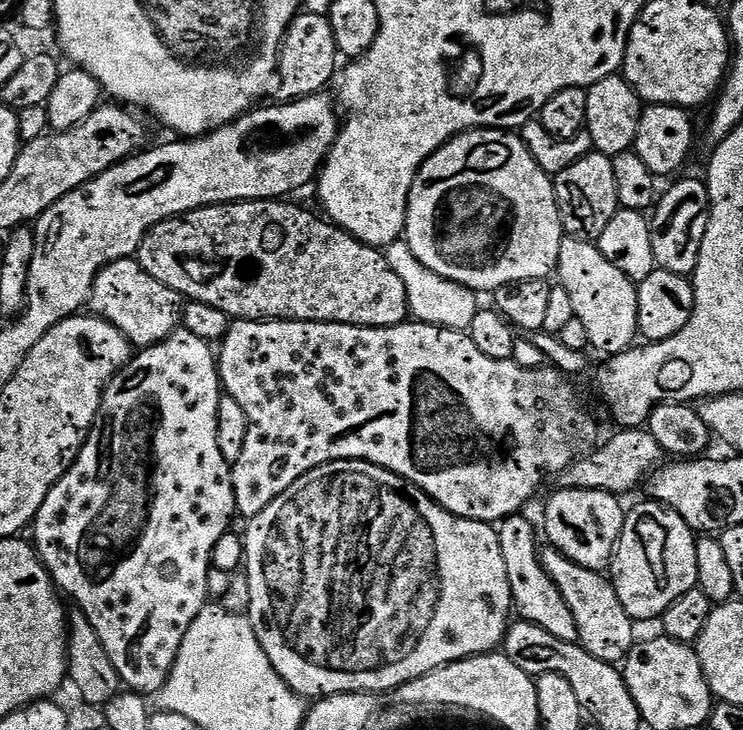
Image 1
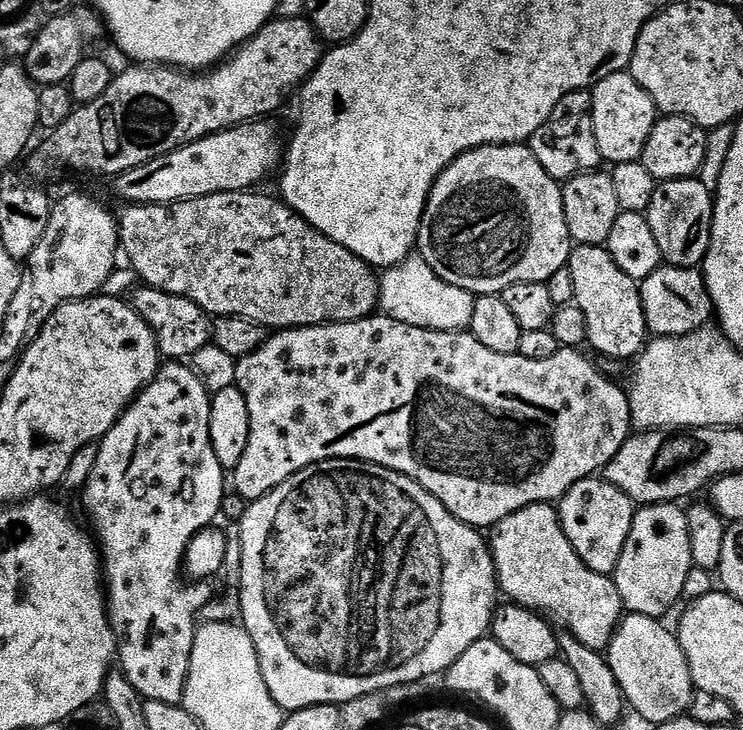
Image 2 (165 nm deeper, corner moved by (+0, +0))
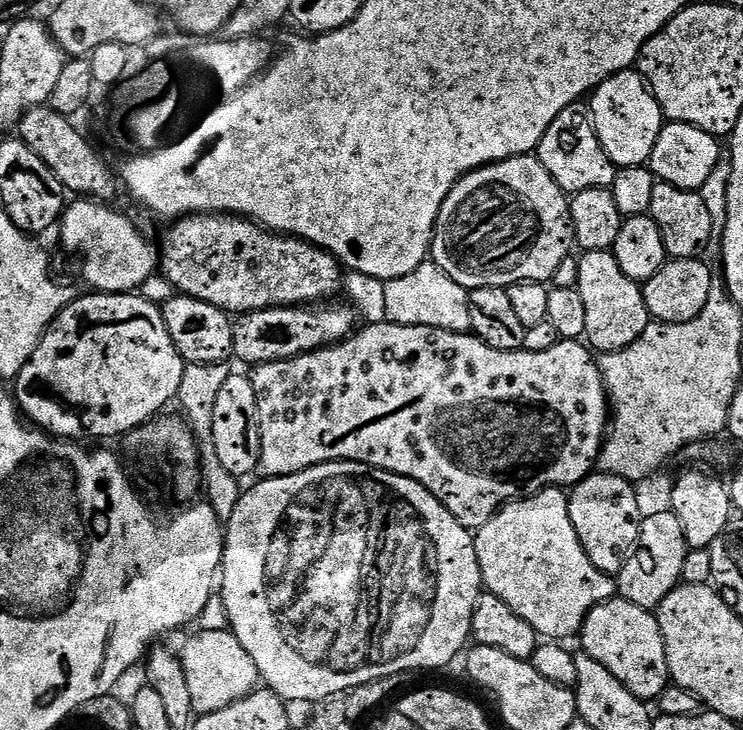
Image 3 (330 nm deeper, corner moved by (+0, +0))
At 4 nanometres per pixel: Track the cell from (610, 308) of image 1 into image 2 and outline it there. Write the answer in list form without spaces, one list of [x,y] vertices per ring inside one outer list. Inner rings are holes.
[[[582,244],[573,247],[566,266],[570,274],[574,274],[574,303],[580,307],[582,314],[586,314],[587,343],[592,344],[594,351],[601,352],[601,357],[610,360],[626,362],[639,356],[646,344],[644,336],[649,335],[642,310],[640,284],[620,269],[604,246]]]

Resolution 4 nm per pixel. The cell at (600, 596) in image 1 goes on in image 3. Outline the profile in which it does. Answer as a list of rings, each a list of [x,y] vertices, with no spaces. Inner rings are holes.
[[[558,487],[546,488],[522,500],[513,500],[492,516],[490,522],[482,525],[474,536],[484,588],[491,595],[502,598],[510,610],[530,622],[532,629],[544,638],[564,638],[560,636],[572,636],[575,632],[577,635],[592,611],[599,604],[607,604],[618,592],[617,581],[599,572],[582,548],[578,530],[574,530],[574,522],[570,522],[568,497],[569,493]]]

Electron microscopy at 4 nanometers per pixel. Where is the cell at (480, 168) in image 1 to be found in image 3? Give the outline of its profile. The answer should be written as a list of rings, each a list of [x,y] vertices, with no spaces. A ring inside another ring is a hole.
[[[529,154],[527,156],[515,156],[509,160],[499,160],[498,163],[488,164],[484,168],[476,168],[455,184],[436,219],[436,233],[432,236],[430,260],[450,278],[454,278],[454,282],[458,282],[458,286],[463,288],[469,290],[502,288],[507,290],[510,285],[521,284],[527,280],[551,281],[552,275],[558,270],[558,266],[562,266],[562,262],[573,251],[572,248],[574,248],[574,237],[572,235],[572,205],[569,193],[563,192],[558,186],[558,182],[554,182],[554,178],[550,178],[550,170],[546,170],[546,166],[542,166],[542,162],[536,155]]]

